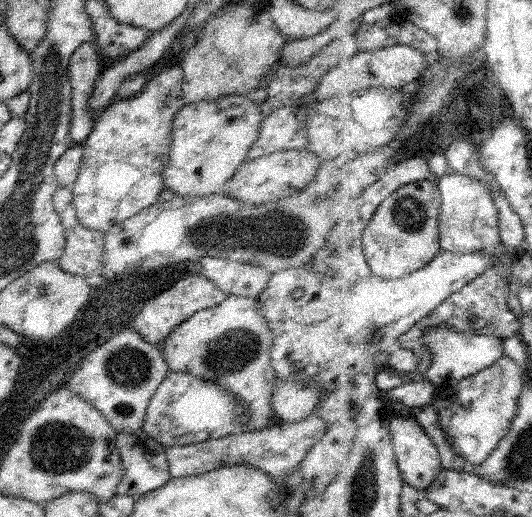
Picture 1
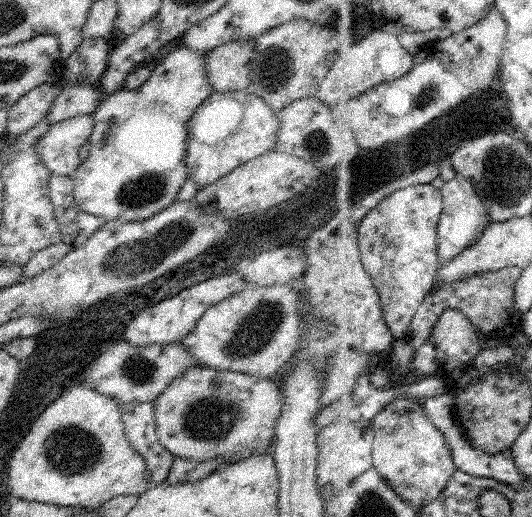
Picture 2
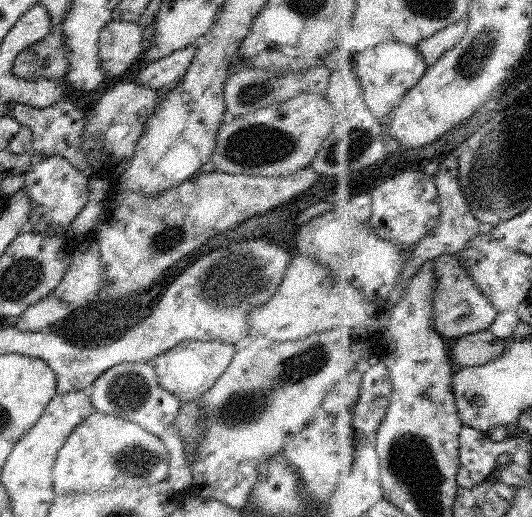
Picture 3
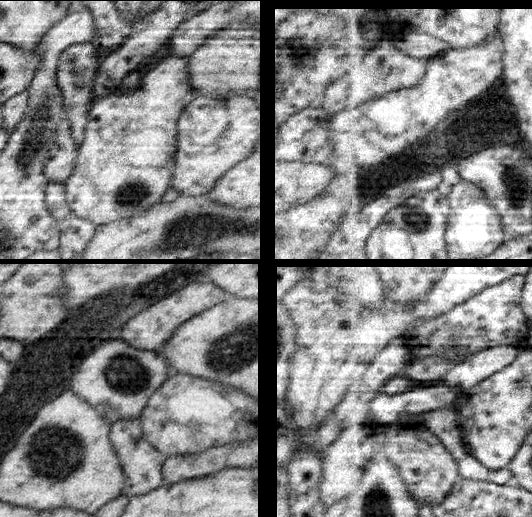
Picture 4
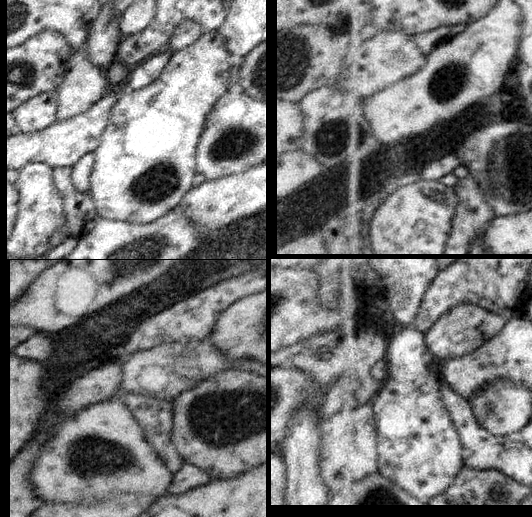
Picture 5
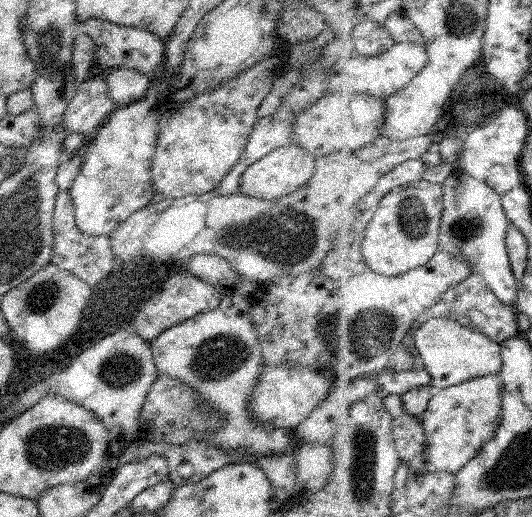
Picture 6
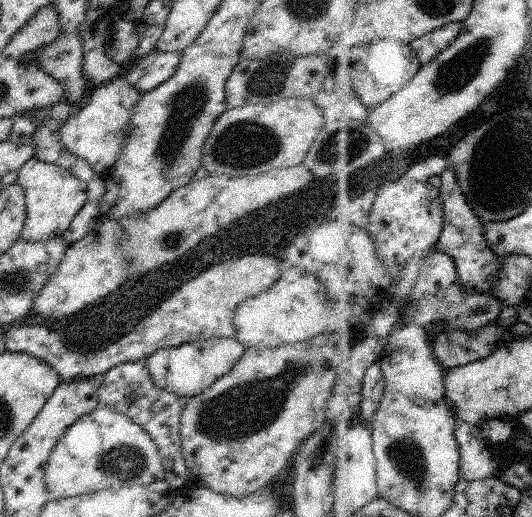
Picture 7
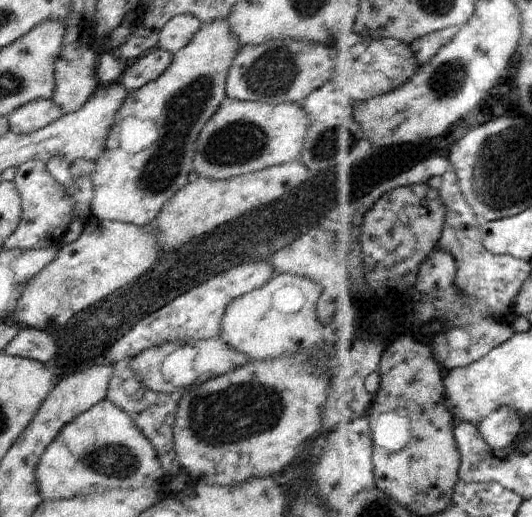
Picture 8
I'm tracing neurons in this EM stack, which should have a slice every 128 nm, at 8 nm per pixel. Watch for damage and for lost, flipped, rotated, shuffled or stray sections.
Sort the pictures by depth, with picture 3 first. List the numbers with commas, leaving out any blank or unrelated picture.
3, 7, 8, 5, 2, 4, 1, 6

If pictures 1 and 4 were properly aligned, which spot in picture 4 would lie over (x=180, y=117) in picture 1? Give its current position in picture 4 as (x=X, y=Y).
(x=174, y=117)

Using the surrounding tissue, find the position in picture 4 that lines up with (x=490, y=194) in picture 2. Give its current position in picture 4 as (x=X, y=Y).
(x=498, y=203)

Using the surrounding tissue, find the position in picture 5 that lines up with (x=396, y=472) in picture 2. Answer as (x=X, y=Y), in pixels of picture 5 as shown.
(x=400, y=460)

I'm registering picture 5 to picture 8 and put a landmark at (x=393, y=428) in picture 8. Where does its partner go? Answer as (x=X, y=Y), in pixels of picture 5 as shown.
(x=397, y=416)

